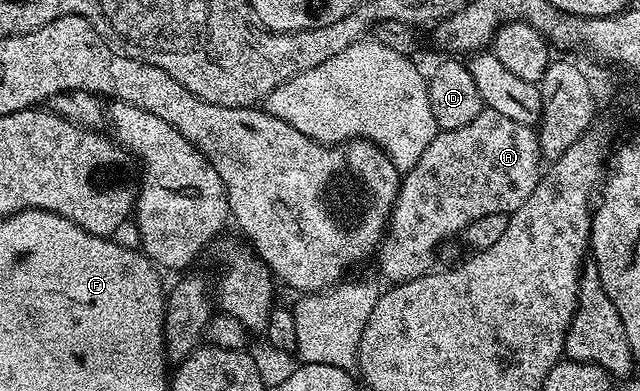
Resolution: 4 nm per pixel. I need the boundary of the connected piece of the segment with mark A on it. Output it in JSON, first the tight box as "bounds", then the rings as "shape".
{"bounds":[377,107,543,285],"shape":[[[484,107],[479,118],[459,130],[438,131],[419,162],[401,176],[401,188],[389,222],[377,245],[377,268],[390,285],[402,284],[434,271],[433,255],[444,240],[464,233],[475,218],[513,212],[541,180],[543,157],[536,131]]]}

